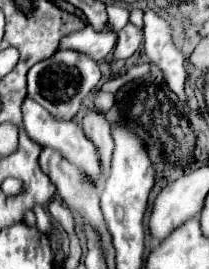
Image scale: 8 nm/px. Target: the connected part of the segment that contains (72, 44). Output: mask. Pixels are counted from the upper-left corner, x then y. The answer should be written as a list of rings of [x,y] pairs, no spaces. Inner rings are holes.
[[[87,24],[83,30],[73,32],[67,38],[63,38],[59,48],[71,48],[71,50],[83,52],[95,60],[103,60],[113,52],[115,44],[117,44],[115,32],[97,32]]]

